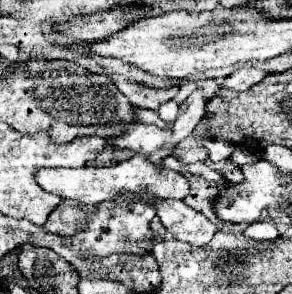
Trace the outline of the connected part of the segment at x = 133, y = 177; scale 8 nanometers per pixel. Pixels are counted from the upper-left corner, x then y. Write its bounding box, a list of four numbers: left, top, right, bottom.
[37,155,190,205]

